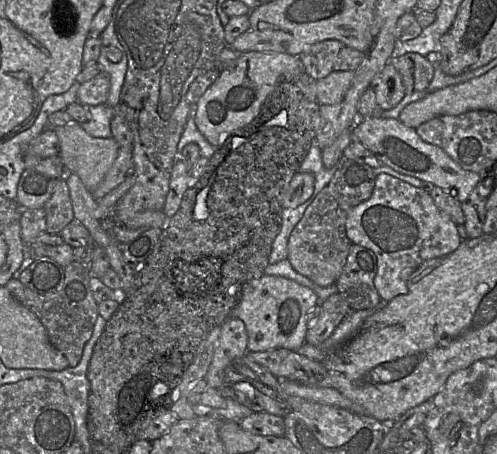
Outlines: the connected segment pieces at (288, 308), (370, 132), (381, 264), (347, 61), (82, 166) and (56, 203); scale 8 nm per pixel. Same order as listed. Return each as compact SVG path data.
M262 275L257 280L243 284L247 288L247 302L240 302L232 310L231 316L245 324L249 352L261 352L284 348L297 351L305 342L308 329L307 312L316 305L317 296L306 286L281 276Z
M361 117L351 132L383 164L396 171L430 182L451 193L461 203L465 201L481 178L481 174L461 168L440 147L423 141L416 130L400 120L385 117Z
M387 173L376 175L371 197L350 210L346 219L346 234L352 244L364 246L376 255L377 273L374 285L381 299L385 301L408 292L407 280L424 261L448 255L462 242L457 225L434 204L428 192Z
M324 40L307 47L300 55L304 72L320 80L335 71L355 71L365 53L339 40Z
M71 120L66 125L52 128L60 142L59 156L66 172L76 173L86 188L93 192L115 161L120 145L113 137L100 138L89 135L75 120Z
M63 177L58 180L51 197L45 204L46 232L60 234L74 220L69 187Z

